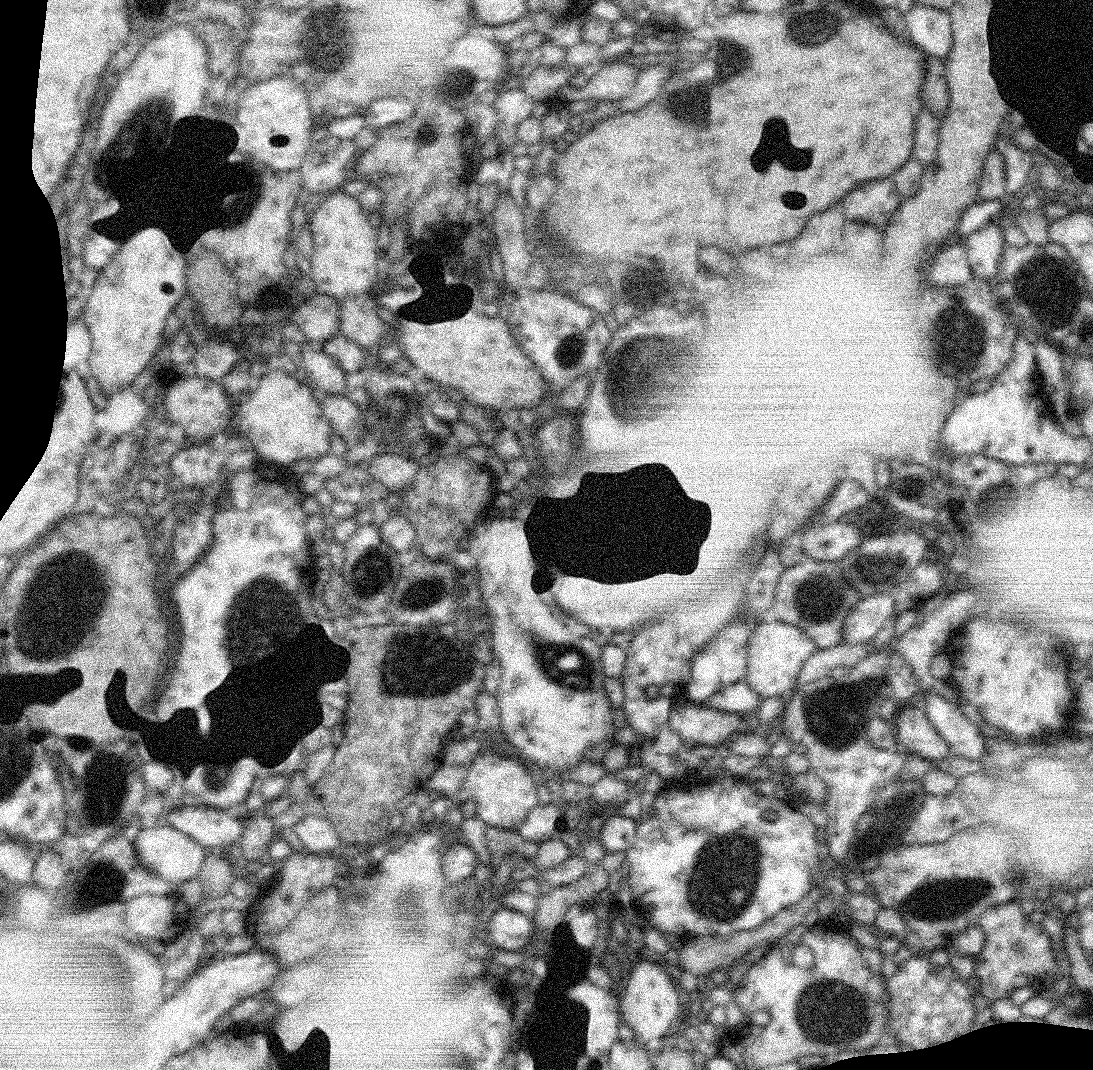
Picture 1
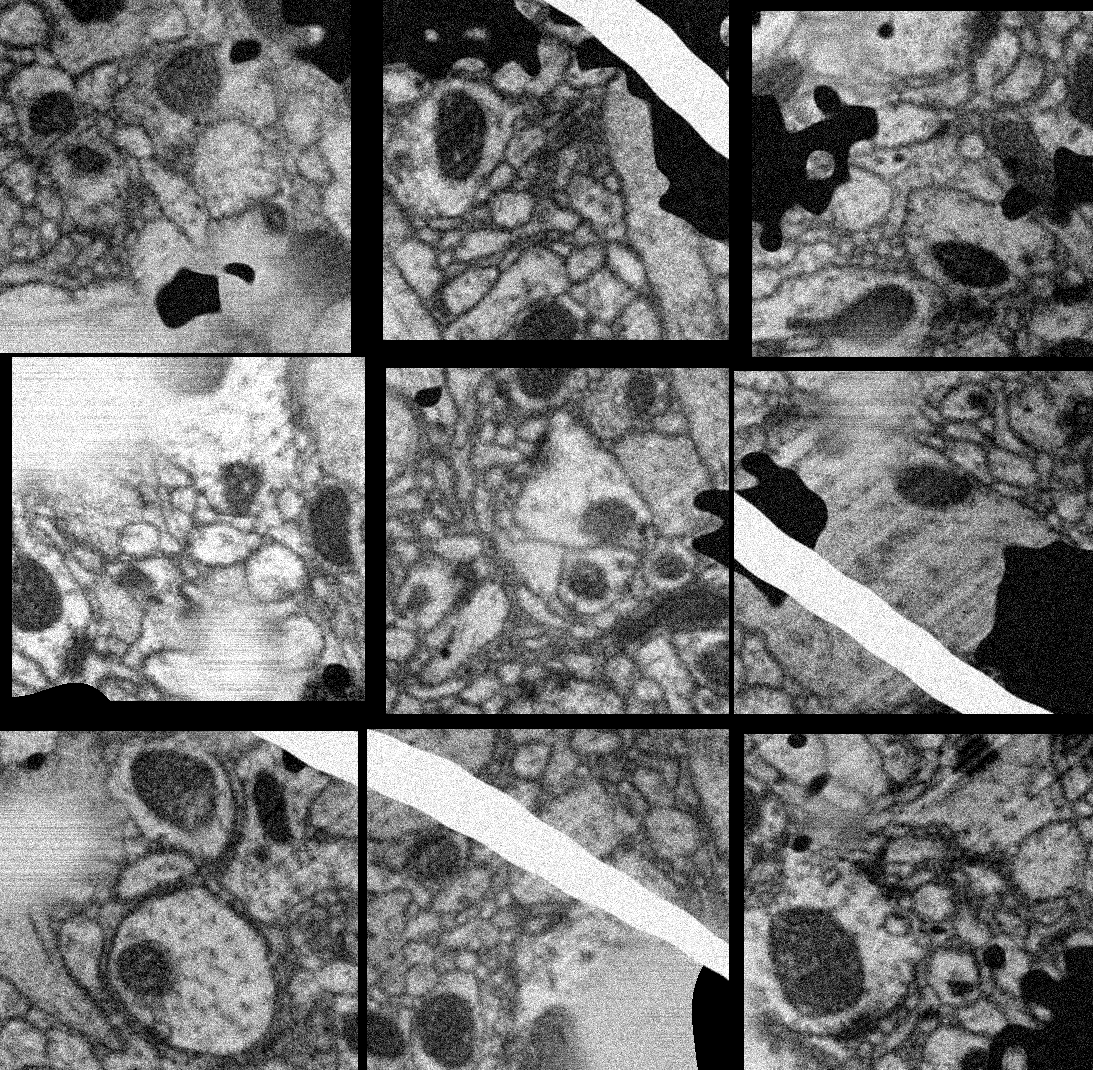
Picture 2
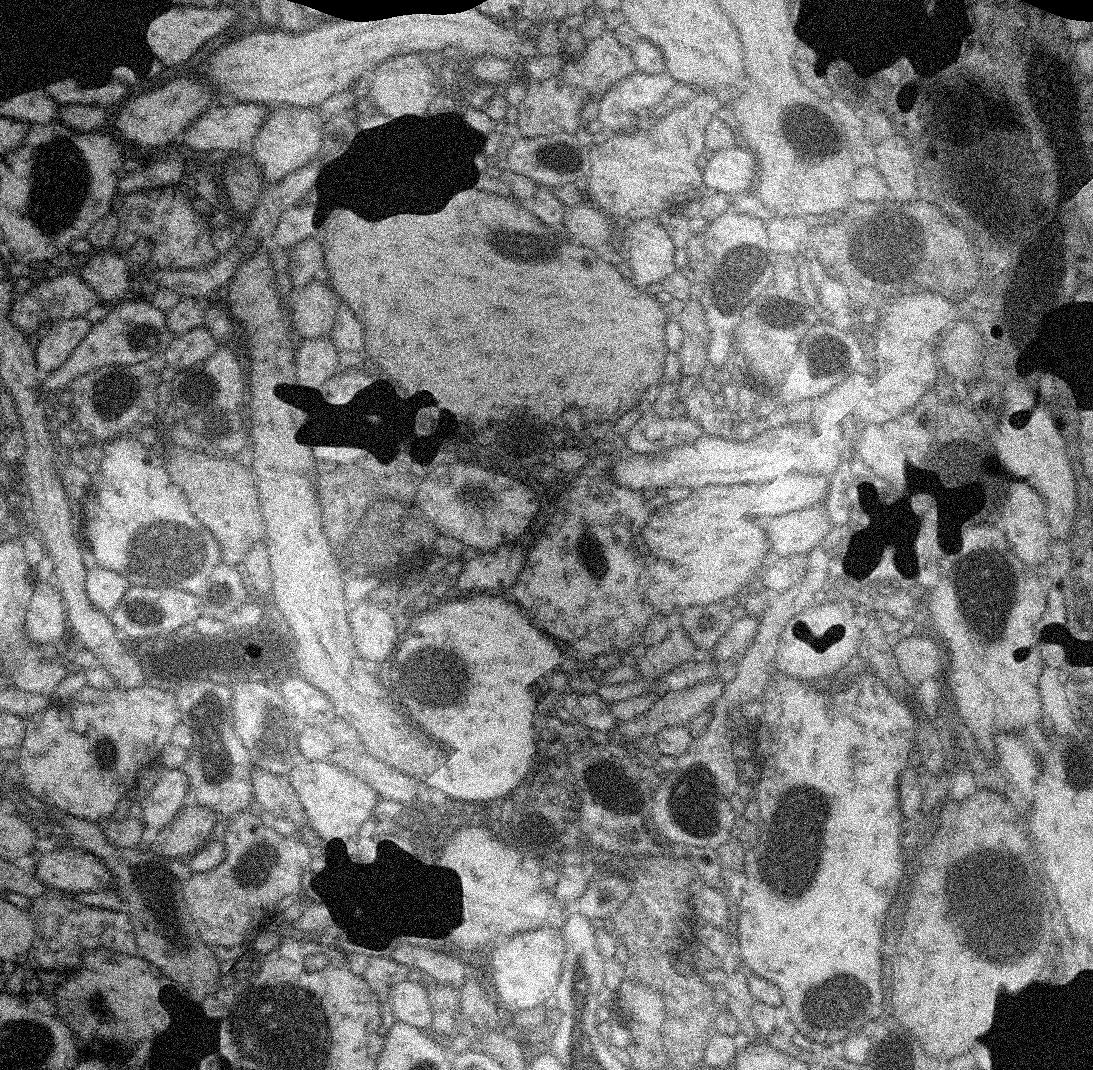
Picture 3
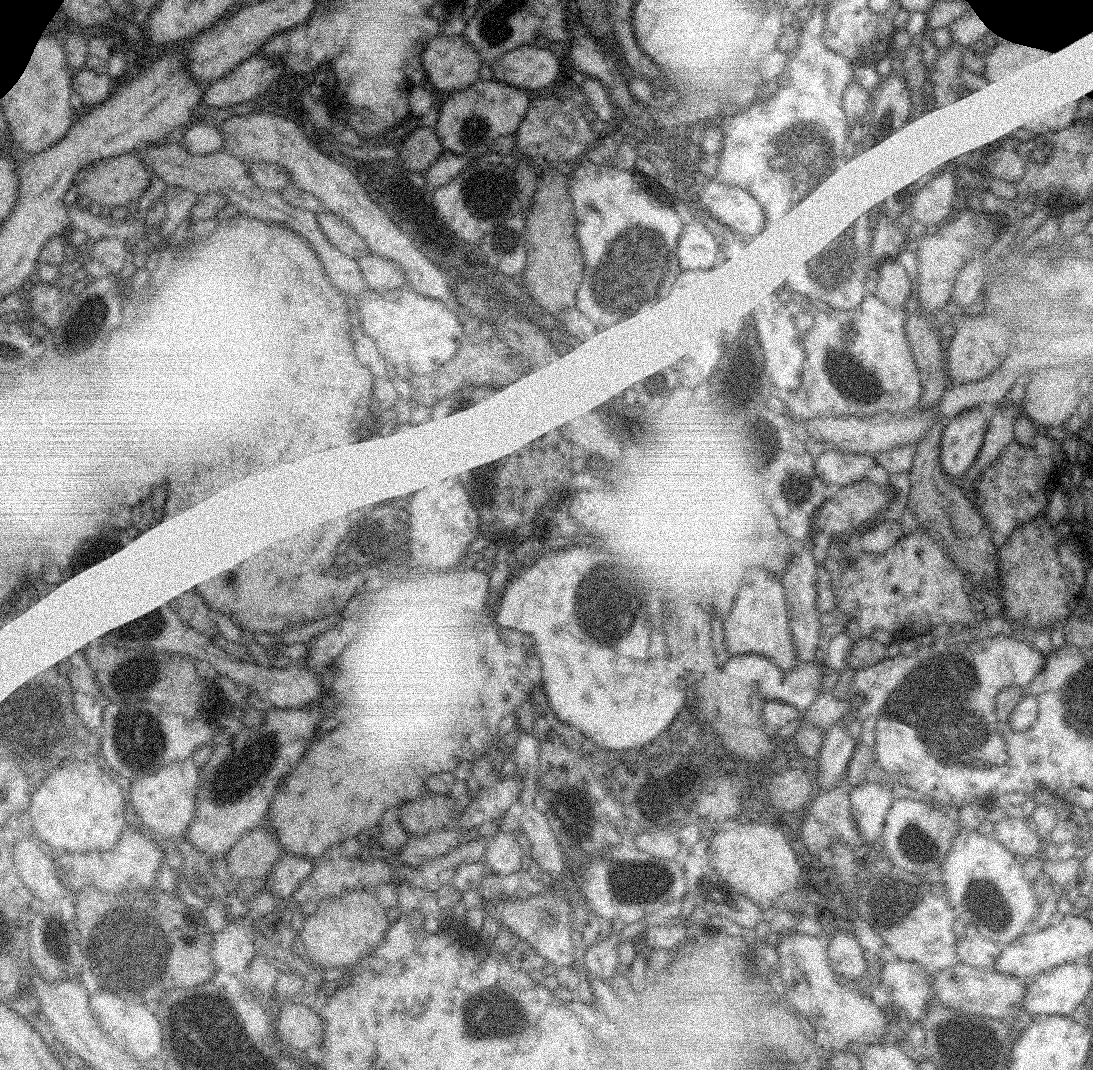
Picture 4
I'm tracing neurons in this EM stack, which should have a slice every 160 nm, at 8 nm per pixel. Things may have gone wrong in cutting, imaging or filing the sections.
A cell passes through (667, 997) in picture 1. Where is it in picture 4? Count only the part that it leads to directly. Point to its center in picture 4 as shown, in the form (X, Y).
(1012, 832)

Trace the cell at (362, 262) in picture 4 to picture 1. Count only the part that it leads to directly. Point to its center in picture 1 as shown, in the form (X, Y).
(861, 242)

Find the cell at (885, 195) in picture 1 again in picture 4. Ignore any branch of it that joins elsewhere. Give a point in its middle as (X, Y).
(341, 235)

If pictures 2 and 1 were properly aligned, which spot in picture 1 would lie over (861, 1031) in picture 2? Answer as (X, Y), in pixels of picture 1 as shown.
(679, 929)

